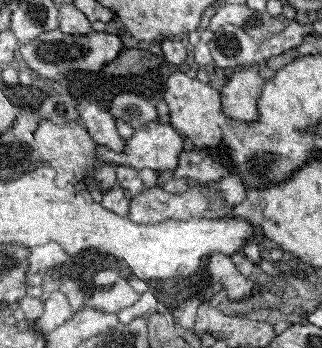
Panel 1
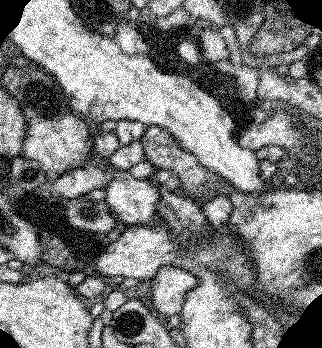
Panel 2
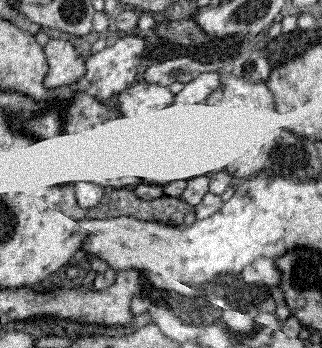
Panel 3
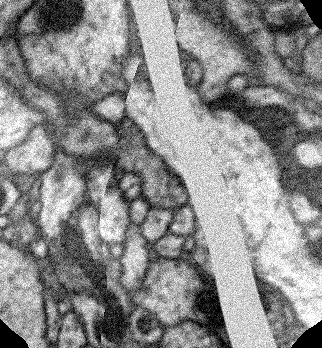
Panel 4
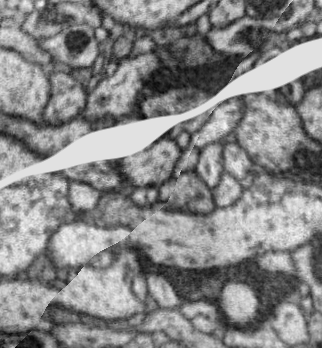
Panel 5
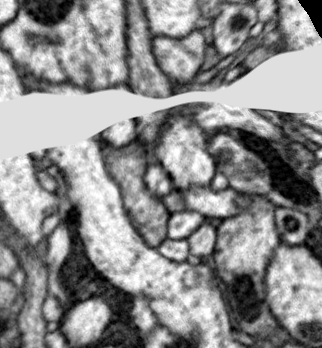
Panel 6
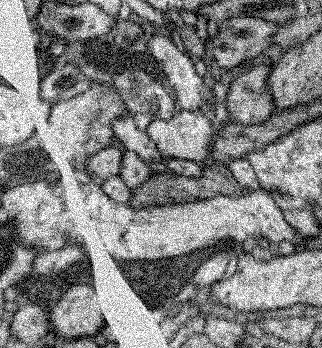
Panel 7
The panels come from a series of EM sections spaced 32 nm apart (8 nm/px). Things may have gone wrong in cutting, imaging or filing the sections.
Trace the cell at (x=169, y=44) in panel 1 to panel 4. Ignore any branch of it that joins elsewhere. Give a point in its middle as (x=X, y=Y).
(x=28, y=231)

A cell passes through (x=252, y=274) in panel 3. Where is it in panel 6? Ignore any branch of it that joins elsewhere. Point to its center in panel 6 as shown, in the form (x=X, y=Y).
(x=141, y=314)

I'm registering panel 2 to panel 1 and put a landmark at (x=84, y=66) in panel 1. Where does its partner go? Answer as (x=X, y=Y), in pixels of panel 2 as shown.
(x=24, y=224)

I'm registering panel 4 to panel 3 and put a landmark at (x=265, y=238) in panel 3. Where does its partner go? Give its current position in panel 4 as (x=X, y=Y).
(x=287, y=234)

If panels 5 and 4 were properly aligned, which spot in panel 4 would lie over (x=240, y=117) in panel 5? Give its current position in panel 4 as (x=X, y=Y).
(x=143, y=274)

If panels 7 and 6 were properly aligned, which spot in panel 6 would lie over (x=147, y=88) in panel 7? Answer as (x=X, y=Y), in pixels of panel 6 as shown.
(x=243, y=158)

